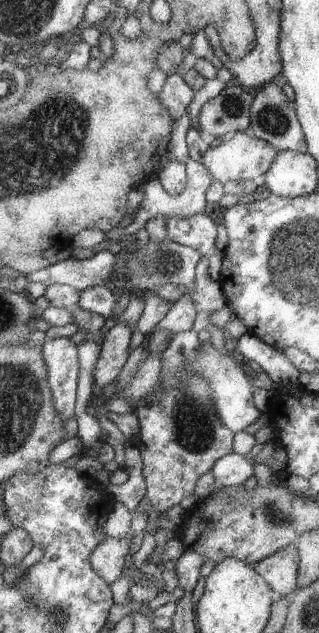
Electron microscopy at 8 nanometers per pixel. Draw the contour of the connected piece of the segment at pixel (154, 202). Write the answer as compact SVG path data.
M188 157L184 165L187 170L187 188L182 195L170 195L159 180L147 181L145 196L141 202L142 209L133 221L133 228L136 223L139 230L141 223L148 222L155 214L171 218L204 212L208 207L208 190L215 178L201 161Z

